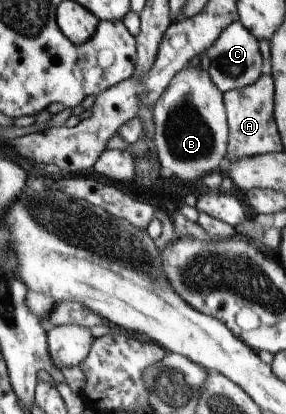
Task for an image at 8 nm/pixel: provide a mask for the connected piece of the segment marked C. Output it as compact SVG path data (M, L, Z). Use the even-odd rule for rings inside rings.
M238 21L230 24L229 28L225 29L224 33L221 33L213 45L204 52L204 55L207 59L206 68L209 76L221 94L252 85L264 75L259 40Z

